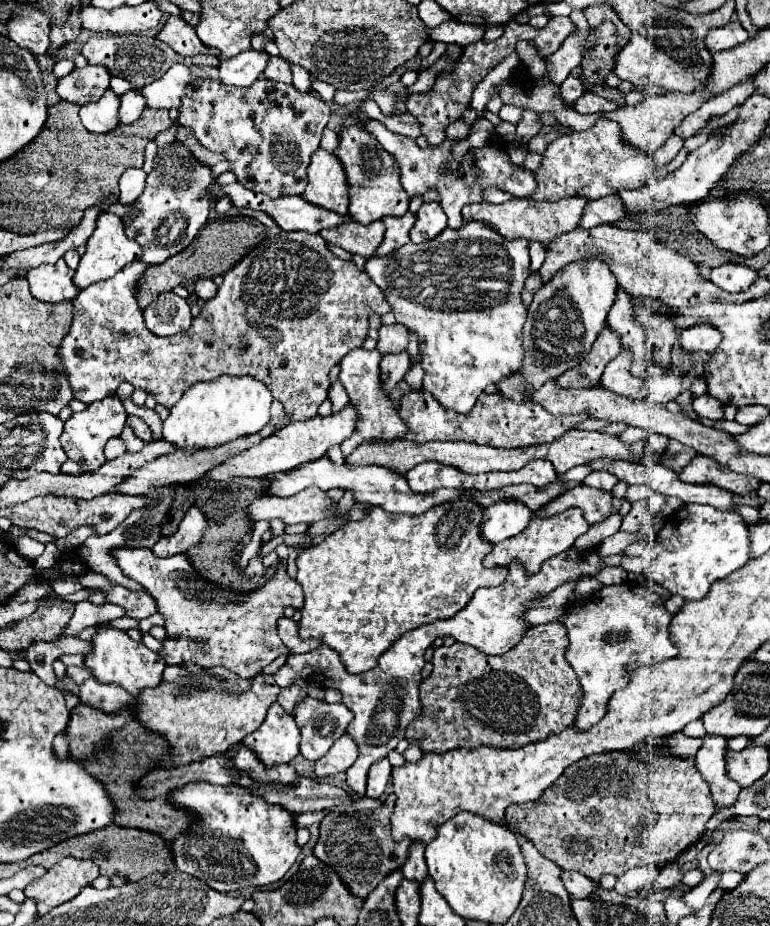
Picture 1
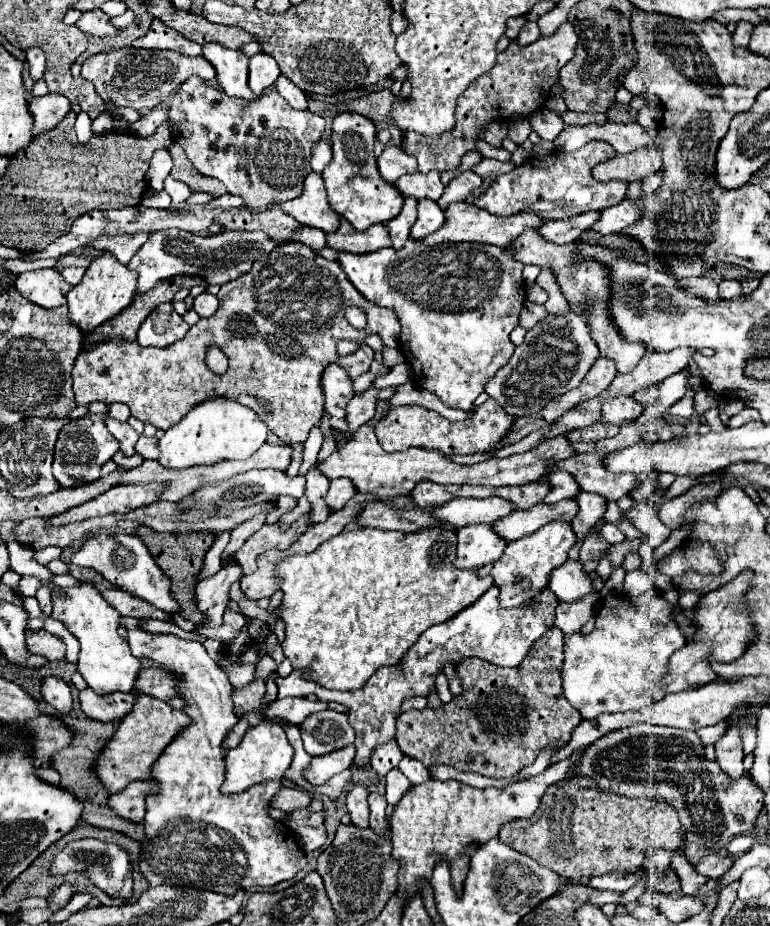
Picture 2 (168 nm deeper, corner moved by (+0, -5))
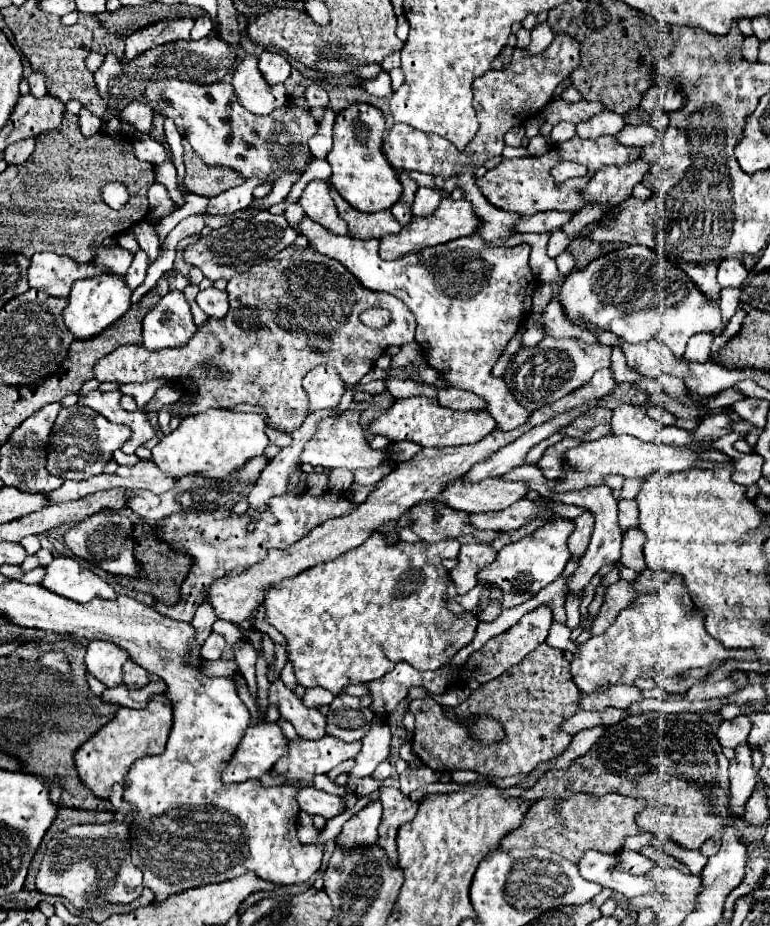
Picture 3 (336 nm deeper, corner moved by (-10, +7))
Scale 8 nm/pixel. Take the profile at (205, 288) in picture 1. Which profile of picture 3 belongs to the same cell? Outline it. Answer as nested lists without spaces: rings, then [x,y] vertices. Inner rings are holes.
[[[207,288],[197,294],[197,304],[199,308],[209,316],[209,318],[225,318],[229,310],[227,302],[227,292],[217,290],[217,288]]]

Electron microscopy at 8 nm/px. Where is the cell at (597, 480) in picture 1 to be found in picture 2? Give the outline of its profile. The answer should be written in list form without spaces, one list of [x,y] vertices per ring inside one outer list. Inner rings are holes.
[[[579,492],[577,494],[577,502],[579,502],[579,514],[577,518],[571,522],[575,534],[579,536],[579,540],[585,536],[585,532],[599,520],[603,518],[605,510],[607,510],[607,500],[603,500],[603,496],[593,494],[593,492]]]

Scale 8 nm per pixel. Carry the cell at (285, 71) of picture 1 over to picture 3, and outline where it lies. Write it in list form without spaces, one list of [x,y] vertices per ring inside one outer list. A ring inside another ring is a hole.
[[[309,86],[307,88],[307,102],[309,102],[311,108],[315,108],[315,106],[325,108],[329,104],[329,98],[327,98],[327,92],[321,86]]]

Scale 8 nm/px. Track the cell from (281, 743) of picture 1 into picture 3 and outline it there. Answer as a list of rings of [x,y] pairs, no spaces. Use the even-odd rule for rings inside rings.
[[[259,722],[257,726],[249,726],[235,754],[229,758],[225,770],[221,772],[221,780],[231,784],[261,778],[283,754],[285,736],[275,722]]]

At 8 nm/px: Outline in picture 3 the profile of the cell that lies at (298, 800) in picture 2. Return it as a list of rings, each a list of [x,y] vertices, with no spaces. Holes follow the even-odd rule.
[[[305,786],[299,790],[297,794],[297,802],[301,806],[303,812],[307,814],[317,814],[317,816],[323,816],[325,820],[329,818],[335,818],[339,816],[341,812],[345,812],[345,802],[341,796],[333,796],[333,794],[327,794],[323,790],[317,790],[313,786]]]

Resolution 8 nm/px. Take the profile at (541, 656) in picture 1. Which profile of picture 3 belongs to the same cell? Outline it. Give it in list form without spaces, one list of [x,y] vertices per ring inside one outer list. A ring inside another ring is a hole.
[[[543,642],[521,664],[505,670],[499,678],[481,684],[461,706],[455,708],[463,718],[471,714],[487,714],[503,722],[507,732],[503,742],[481,746],[471,738],[465,724],[449,720],[435,700],[411,700],[409,710],[415,716],[413,750],[427,768],[435,772],[471,770],[479,776],[507,778],[515,774],[527,774],[539,762],[557,758],[567,750],[571,738],[569,734],[561,732],[559,726],[579,710],[579,692],[573,684],[571,668],[563,652]]]

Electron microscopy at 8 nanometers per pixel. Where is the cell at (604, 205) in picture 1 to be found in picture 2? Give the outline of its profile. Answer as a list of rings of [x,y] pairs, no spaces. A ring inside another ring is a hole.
[[[585,212],[583,216],[573,216],[567,220],[549,220],[539,228],[539,234],[555,244],[575,242],[581,232],[589,230],[599,220],[599,212]]]

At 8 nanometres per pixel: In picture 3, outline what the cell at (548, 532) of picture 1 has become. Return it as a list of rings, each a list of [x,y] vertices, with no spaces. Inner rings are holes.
[[[555,518],[555,520],[547,522],[543,528],[539,528],[537,532],[533,532],[531,536],[505,544],[497,552],[497,558],[493,560],[493,564],[479,572],[479,582],[487,582],[487,584],[501,588],[501,592],[503,592],[501,608],[515,608],[517,604],[527,602],[541,588],[545,588],[549,582],[553,582],[555,578],[561,576],[561,572],[569,560],[567,538],[571,536],[573,528],[575,528],[575,524],[571,520]]]

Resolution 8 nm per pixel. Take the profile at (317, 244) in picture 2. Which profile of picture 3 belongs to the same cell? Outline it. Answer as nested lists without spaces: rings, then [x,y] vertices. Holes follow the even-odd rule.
[[[293,202],[293,204],[287,204],[287,206],[285,206],[285,218],[287,218],[289,222],[297,224],[297,220],[303,220],[303,218],[305,218],[305,212],[303,212],[303,208],[301,208],[297,202]]]

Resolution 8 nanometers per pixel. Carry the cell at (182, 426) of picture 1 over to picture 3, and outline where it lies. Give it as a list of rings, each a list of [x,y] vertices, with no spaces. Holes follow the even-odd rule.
[[[207,410],[197,416],[183,418],[181,426],[169,436],[161,438],[151,450],[151,460],[165,472],[165,476],[181,478],[199,474],[213,480],[223,480],[241,470],[251,458],[261,456],[267,448],[269,438],[265,436],[265,422],[253,412],[231,412],[231,410]]]

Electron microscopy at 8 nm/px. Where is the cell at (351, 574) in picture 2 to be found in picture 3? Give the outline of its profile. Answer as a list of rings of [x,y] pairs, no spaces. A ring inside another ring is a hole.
[[[375,532],[373,536],[369,536],[361,546],[341,554],[339,558],[331,560],[331,562],[325,562],[325,564],[319,564],[315,568],[309,568],[301,574],[297,574],[295,578],[291,580],[283,580],[279,586],[271,588],[265,592],[265,598],[263,598],[263,606],[265,606],[265,620],[275,626],[287,640],[287,660],[293,664],[293,672],[295,672],[295,678],[297,682],[303,686],[303,688],[315,688],[315,686],[321,686],[329,692],[333,692],[333,696],[339,696],[349,684],[367,684],[367,682],[373,682],[381,676],[385,676],[391,668],[395,668],[397,662],[407,662],[411,664],[415,670],[437,670],[441,668],[443,664],[449,664],[449,660],[455,656],[457,650],[461,650],[465,644],[471,642],[473,634],[475,634],[475,628],[479,624],[479,620],[471,614],[471,612],[465,612],[463,616],[453,616],[449,610],[447,610],[447,604],[443,600],[443,594],[447,592],[447,580],[449,580],[449,570],[443,568],[443,560],[445,558],[457,558],[459,554],[459,542],[457,540],[441,540],[441,542],[415,542],[415,544],[409,544],[409,542],[397,542],[397,544],[385,544],[383,536],[379,532]]]

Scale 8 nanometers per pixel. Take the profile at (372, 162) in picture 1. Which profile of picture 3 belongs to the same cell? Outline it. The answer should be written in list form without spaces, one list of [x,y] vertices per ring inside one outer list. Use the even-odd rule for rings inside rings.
[[[351,104],[335,118],[333,148],[327,154],[327,162],[333,168],[331,180],[335,190],[361,212],[379,212],[391,208],[401,196],[401,184],[391,164],[381,152],[385,136],[385,114],[371,104]]]

